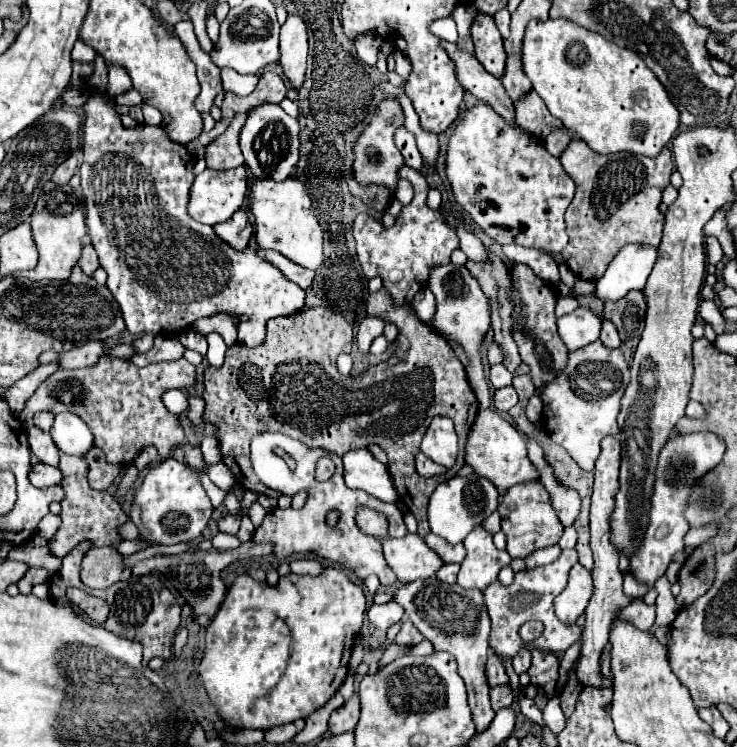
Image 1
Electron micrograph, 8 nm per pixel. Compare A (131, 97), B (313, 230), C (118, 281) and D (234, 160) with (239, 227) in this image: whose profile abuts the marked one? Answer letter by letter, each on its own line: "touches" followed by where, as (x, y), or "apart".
A: apart
B: touches (252, 219)
C: touches (225, 241)
D: apart

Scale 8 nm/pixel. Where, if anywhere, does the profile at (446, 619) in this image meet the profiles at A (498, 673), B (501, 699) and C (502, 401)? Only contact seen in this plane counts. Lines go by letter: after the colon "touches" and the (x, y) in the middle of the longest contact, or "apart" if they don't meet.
A: touches (484, 669)
B: touches (490, 700)
C: apart

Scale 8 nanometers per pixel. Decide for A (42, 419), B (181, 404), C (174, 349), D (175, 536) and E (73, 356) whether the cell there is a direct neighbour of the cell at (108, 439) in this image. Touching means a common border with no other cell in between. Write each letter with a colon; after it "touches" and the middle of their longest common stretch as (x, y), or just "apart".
A: touches (40, 411)
B: touches (165, 405)
C: touches (153, 362)
D: touches (165, 459)
E: touches (86, 366)

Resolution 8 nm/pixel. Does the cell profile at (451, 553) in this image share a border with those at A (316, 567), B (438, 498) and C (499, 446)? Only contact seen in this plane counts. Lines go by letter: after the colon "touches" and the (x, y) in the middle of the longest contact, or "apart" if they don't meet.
A: apart
B: touches (445, 539)
C: apart

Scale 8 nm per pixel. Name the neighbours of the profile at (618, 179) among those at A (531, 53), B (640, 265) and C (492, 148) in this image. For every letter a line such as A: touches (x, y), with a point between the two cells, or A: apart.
A: touches (617, 151)
B: touches (620, 248)
C: touches (567, 205)

